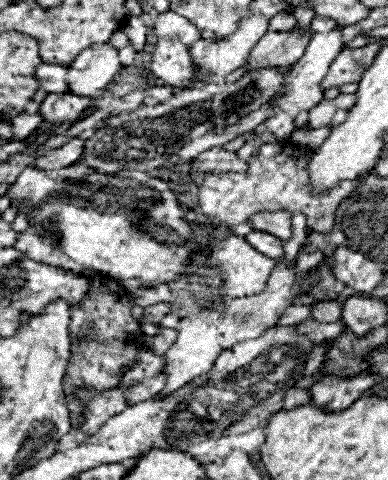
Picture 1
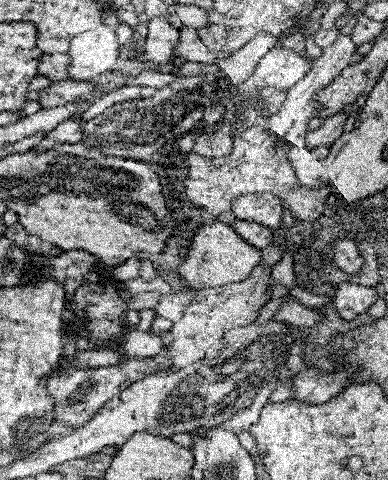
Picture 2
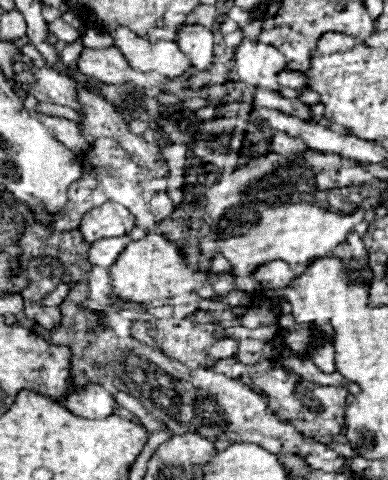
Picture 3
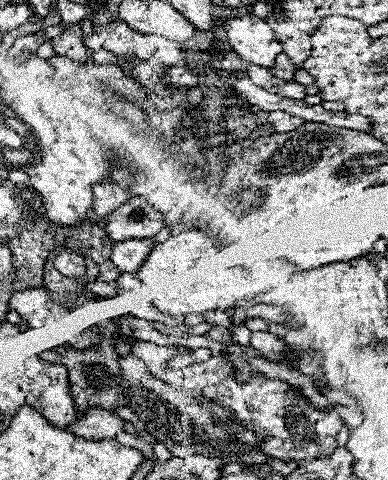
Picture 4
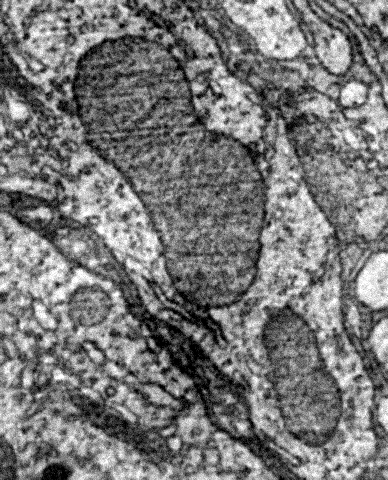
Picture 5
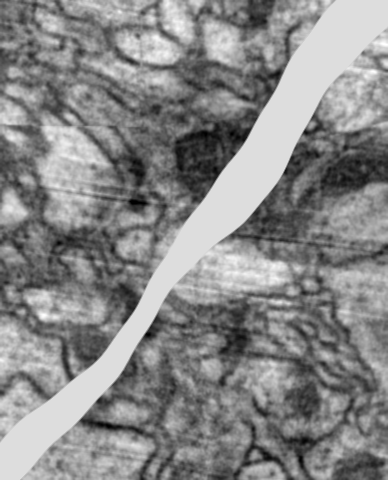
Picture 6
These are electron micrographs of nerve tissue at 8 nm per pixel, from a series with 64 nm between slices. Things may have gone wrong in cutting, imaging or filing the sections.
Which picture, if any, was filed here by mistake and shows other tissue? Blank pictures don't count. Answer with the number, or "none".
5

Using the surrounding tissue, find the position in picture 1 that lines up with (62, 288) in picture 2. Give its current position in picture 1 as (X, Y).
(72, 301)

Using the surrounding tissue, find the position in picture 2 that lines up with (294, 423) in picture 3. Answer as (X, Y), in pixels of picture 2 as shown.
(101, 411)

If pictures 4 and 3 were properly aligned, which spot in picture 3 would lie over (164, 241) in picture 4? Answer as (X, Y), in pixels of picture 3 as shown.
(140, 241)

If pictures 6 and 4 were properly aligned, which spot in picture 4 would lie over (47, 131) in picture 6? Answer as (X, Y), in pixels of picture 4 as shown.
(46, 135)

